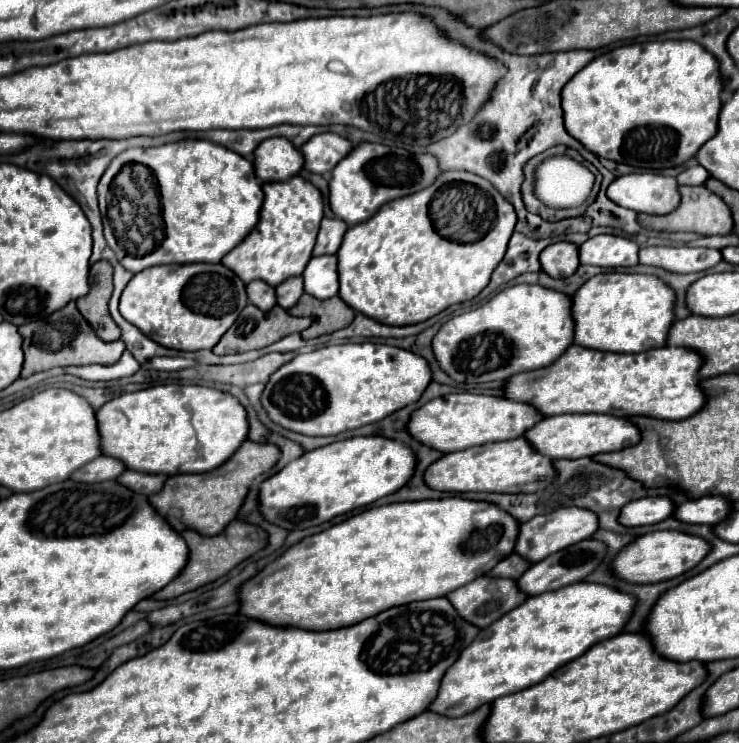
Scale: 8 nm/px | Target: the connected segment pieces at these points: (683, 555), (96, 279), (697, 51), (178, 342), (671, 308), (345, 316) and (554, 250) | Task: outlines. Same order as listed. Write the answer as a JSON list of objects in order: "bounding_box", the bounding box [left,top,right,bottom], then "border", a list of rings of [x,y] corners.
[{"bounding_box":[611,530,711,584],"border":[[[663,530],[663,532],[649,532],[629,546],[625,546],[617,558],[613,560],[611,568],[617,578],[623,578],[627,582],[643,584],[643,582],[663,582],[677,578],[691,568],[695,568],[711,550],[711,544],[695,534],[685,534],[679,530]]]},{"bounding_box":[77,260,121,342],"border":[[[107,260],[95,262],[91,266],[91,272],[89,272],[91,290],[89,290],[89,294],[85,298],[77,300],[79,312],[91,324],[95,334],[105,342],[119,340],[119,336],[121,336],[119,326],[113,322],[113,318],[111,318],[111,314],[107,310],[107,302],[109,302],[111,292],[113,292],[111,276],[113,276],[113,268],[111,268],[111,264]]]},{"bounding_box":[561,40,721,170],"border":[[[663,40],[619,46],[587,64],[561,92],[563,120],[567,132],[599,158],[657,170],[681,166],[715,136],[721,108],[719,62],[693,40]]]},{"bounding_box":[119,264,245,352],"border":[[[175,264],[155,266],[135,274],[121,294],[119,312],[153,342],[195,352],[213,348],[245,306],[245,284],[223,264]]]},{"bounding_box":[573,274,675,354],"border":[[[597,274],[573,294],[575,344],[625,354],[661,348],[675,322],[675,298],[675,290],[653,274]]]},{"bounding_box":[287,294,355,340],"border":[[[303,294],[299,302],[287,312],[293,316],[309,316],[313,320],[313,324],[301,332],[305,340],[341,330],[349,326],[355,318],[355,312],[347,304],[343,304],[343,300],[337,296],[331,300],[317,300],[309,294]]]},{"bounding_box":[539,242,579,278],"border":[[[571,242],[549,244],[539,256],[539,260],[541,260],[543,272],[547,272],[551,278],[567,278],[579,266],[577,246]]]}]

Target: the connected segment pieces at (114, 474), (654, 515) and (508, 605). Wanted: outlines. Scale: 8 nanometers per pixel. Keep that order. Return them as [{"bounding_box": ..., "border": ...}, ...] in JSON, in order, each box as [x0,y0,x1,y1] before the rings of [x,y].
[{"bounding_box":[71,456,127,482],"border":[[[99,456],[93,462],[89,462],[87,466],[79,468],[71,478],[77,482],[105,482],[105,480],[115,480],[119,478],[123,472],[127,470],[127,466],[113,456]]]},{"bounding_box":[623,496,675,526],"border":[[[655,496],[655,498],[643,498],[629,502],[623,508],[623,522],[625,526],[645,526],[645,524],[657,524],[665,518],[669,518],[675,512],[675,502],[669,496]]]},{"bounding_box":[447,576,527,628],"border":[[[479,576],[477,580],[447,594],[451,604],[477,628],[485,628],[527,600],[511,578]]]}]

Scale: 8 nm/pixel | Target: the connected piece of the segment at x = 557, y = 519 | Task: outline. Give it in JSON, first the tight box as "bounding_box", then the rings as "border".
{"bounding_box":[517,506,599,562],"border":[[[567,506],[561,510],[553,510],[551,514],[541,514],[539,518],[531,518],[529,522],[523,522],[519,528],[519,538],[517,538],[517,554],[525,556],[529,562],[539,562],[547,558],[549,554],[555,554],[583,538],[589,538],[597,532],[599,528],[599,516],[593,510],[579,508],[579,506]]]}

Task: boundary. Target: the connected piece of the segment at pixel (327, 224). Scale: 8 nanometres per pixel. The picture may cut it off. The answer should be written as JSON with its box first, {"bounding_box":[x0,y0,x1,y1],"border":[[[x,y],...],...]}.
{"bounding_box":[313,218,347,256],"border":[[[323,218],[321,220],[321,230],[313,248],[313,256],[323,256],[323,254],[335,254],[341,246],[343,234],[347,230],[347,224],[339,218]]]}

